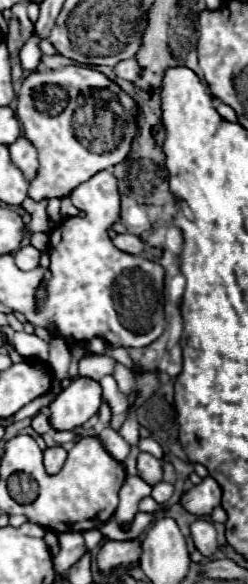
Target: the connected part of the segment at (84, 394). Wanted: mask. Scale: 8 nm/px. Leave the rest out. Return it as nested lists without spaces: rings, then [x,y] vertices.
[[[75,377],[71,379],[69,387],[65,387],[57,399],[51,403],[51,425],[57,429],[57,431],[71,431],[75,427],[81,427],[89,417],[93,417],[99,407],[103,403],[103,395],[101,395],[101,385],[99,381],[91,381],[91,377]]]

